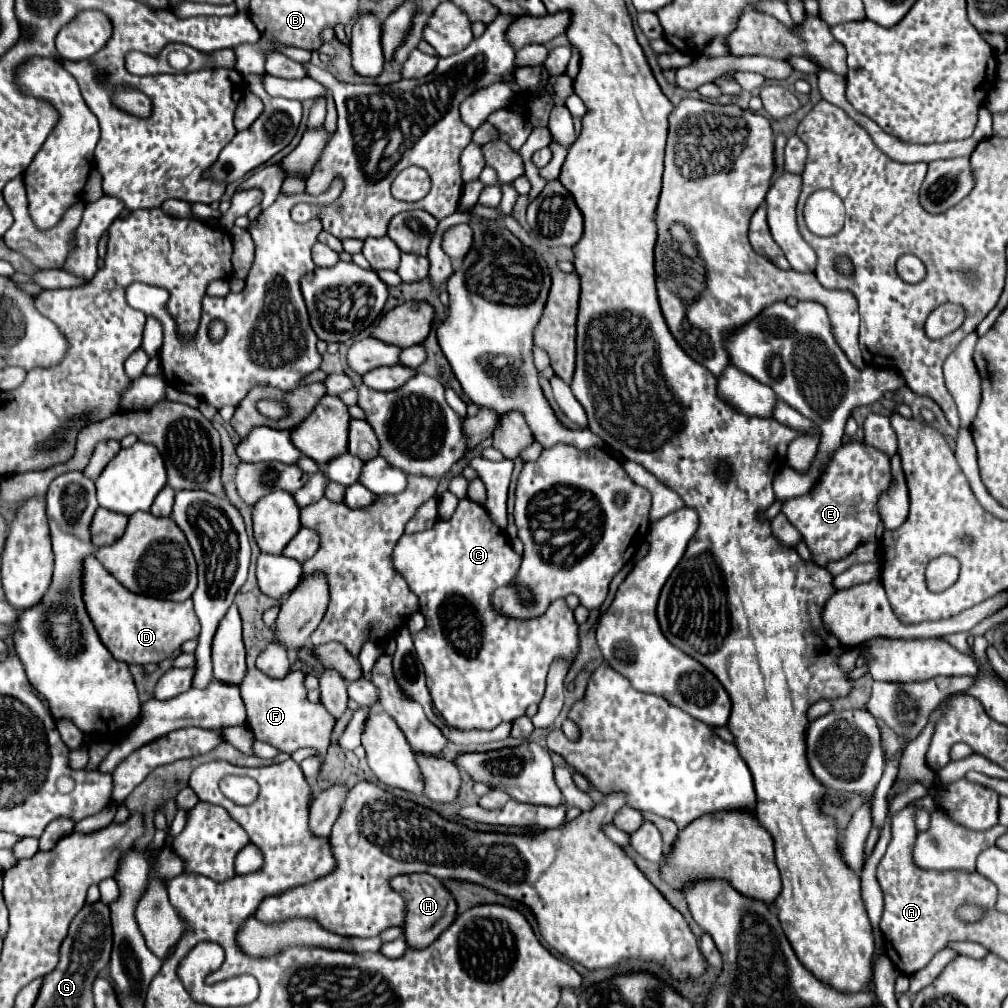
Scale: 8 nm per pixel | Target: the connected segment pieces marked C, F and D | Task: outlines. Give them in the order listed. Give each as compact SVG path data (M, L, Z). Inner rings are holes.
M461 499L451 519L439 519L427 531L403 535L393 549L391 561L395 571L403 575L409 589L419 597L421 613L427 619L425 629L413 637L413 643L427 675L433 705L447 725L459 731L493 729L503 721L523 717L529 705L541 703L551 661L561 655L573 661L577 653L577 623L573 611L565 605L565 599L553 601L547 613L535 619L507 617L493 607L491 593L509 581L509 573L519 569L521 557L513 551L505 533L489 519L483 505L477 505L471 499ZM565 635L571 635L571 649L565 649L569 641Z
M249 669L241 681L241 697L247 707L247 725L255 739L273 745L283 753L293 753L301 747L317 751L316 757L323 765L335 719L325 711L321 703L309 703L303 687L305 673L293 671L283 679L269 679L257 669Z
M91 555L83 559L83 603L87 605L87 615L91 617L99 639L111 655L125 663L159 663L187 639L199 635L199 619L195 617L191 599L183 603L171 603L163 599L151 599L127 591L113 575L109 575L103 565Z

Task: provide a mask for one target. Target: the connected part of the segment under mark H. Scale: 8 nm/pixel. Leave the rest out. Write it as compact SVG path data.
M427 873L395 875L395 877L391 877L389 885L397 893L401 893L401 897L407 905L407 913L405 913L405 921L403 921L403 937L407 941L407 947L411 947L411 949L429 947L447 929L447 925L453 923L453 919L457 915L457 905L453 901L451 893L433 875L427 875Z

